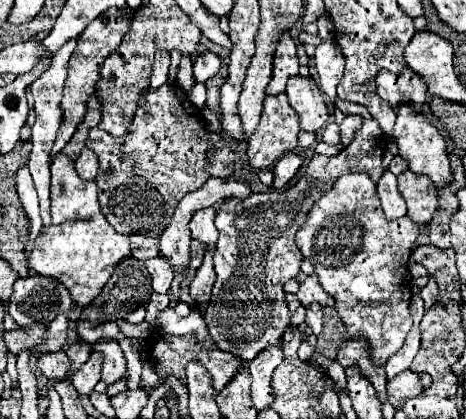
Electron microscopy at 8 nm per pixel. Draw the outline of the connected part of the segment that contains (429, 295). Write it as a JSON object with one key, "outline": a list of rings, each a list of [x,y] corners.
{"outline":[[[429,278],[429,284],[421,290],[421,298],[425,302],[425,310],[429,310],[429,306],[433,306],[437,302],[437,294],[439,294],[437,282],[433,282],[433,278]]]}

